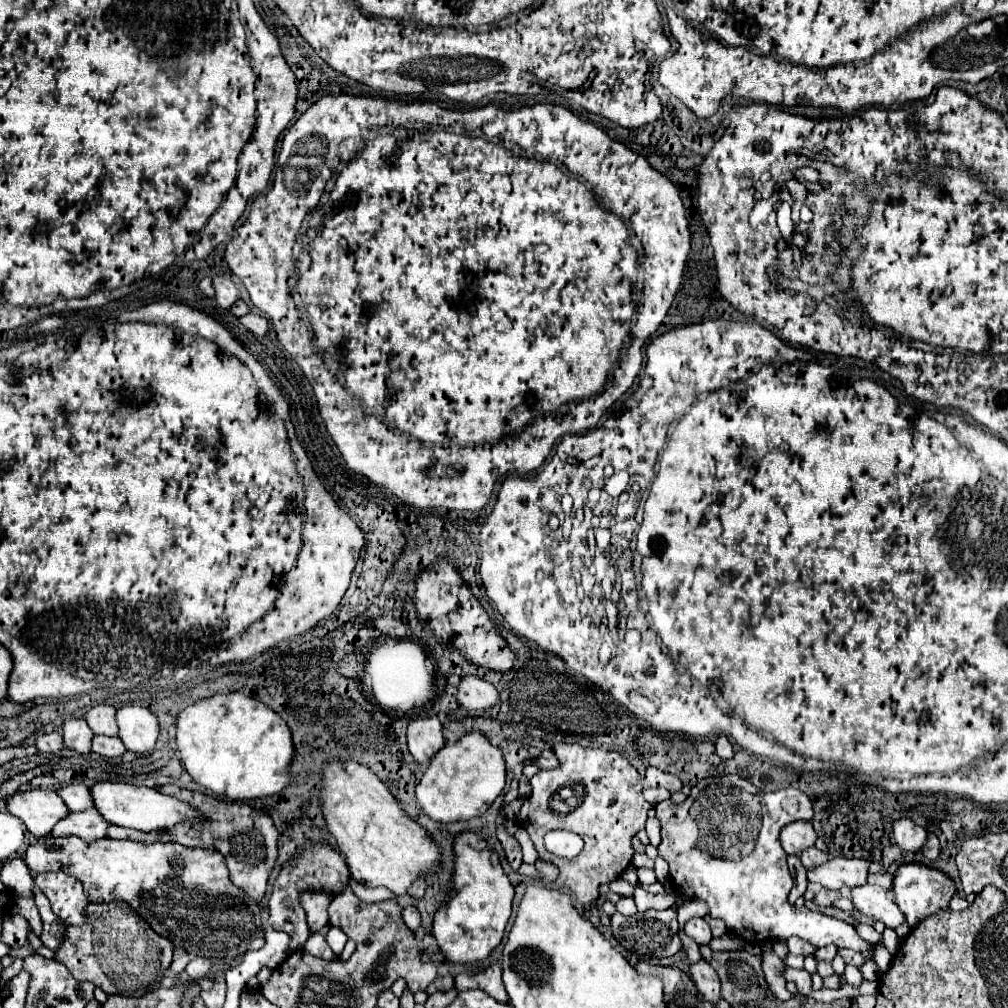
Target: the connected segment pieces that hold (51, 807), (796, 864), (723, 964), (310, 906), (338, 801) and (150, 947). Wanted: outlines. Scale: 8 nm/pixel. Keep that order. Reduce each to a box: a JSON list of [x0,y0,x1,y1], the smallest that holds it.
[[7,791,69,837],[787,855,809,903],[701,945,767,1003],[299,891,333,931],[321,759,441,895],[53,901,173,997]]

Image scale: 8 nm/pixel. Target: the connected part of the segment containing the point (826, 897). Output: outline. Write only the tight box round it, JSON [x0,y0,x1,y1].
[813,889,841,907]

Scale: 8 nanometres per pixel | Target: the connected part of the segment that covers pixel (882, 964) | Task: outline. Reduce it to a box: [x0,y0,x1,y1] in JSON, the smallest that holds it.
[873,941,893,971]

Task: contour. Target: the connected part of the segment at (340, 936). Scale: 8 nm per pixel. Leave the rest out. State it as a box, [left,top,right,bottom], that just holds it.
[327,927,347,955]

